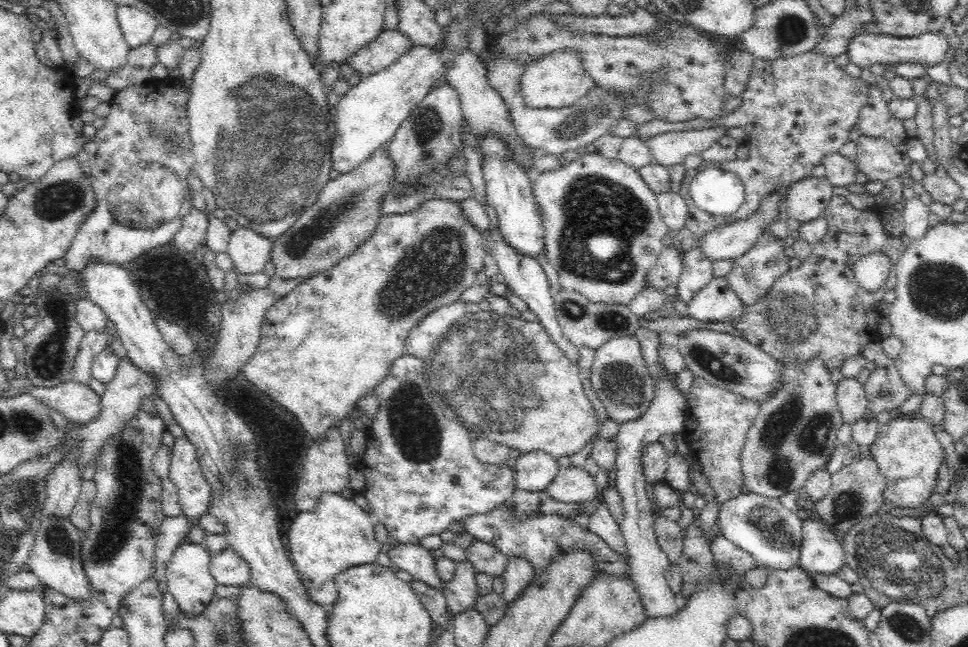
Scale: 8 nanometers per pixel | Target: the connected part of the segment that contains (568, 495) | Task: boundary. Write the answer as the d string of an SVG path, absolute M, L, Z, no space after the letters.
M560 466L547 494L558 503L584 503L599 496L597 485L590 472L576 466Z

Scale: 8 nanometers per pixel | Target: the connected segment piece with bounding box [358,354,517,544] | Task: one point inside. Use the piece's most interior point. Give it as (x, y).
(422, 474)

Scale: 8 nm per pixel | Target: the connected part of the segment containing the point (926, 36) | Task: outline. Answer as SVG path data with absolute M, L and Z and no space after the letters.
M923 33L916 37L896 37L880 34L852 34L848 41L846 57L848 61L856 66L870 67L873 64L924 64L926 68L940 63L946 54L948 42L939 33Z

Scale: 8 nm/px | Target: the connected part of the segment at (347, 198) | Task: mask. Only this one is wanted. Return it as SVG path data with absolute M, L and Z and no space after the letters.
M384 145L354 170L330 179L317 200L306 206L295 223L271 242L271 262L280 278L310 277L330 270L340 259L351 255L375 231L379 223L379 204L394 188L396 168Z

